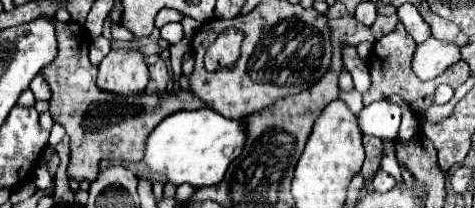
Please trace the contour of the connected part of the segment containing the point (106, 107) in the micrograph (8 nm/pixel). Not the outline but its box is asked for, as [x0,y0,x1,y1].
[43,21,209,181]

